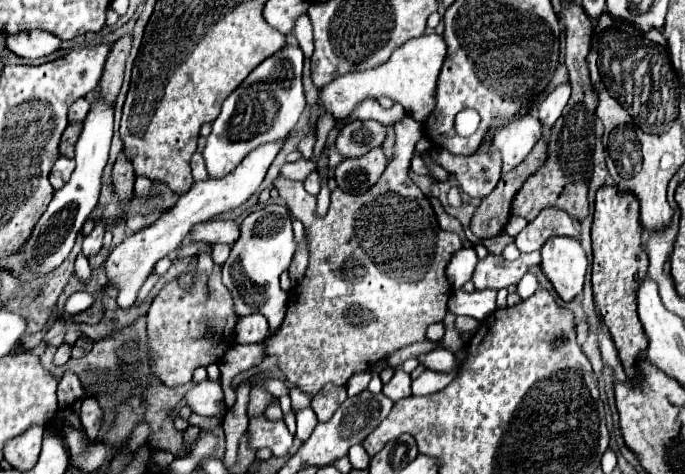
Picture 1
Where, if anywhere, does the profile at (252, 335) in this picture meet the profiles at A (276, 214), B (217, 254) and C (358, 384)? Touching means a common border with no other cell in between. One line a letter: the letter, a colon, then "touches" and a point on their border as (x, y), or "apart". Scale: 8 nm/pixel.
A: touches (259, 314)
B: apart
C: apart

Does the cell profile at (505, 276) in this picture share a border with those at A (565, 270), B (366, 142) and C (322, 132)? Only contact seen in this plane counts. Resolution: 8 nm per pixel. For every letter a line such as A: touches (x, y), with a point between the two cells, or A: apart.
A: touches (540, 257)
B: apart
C: apart

